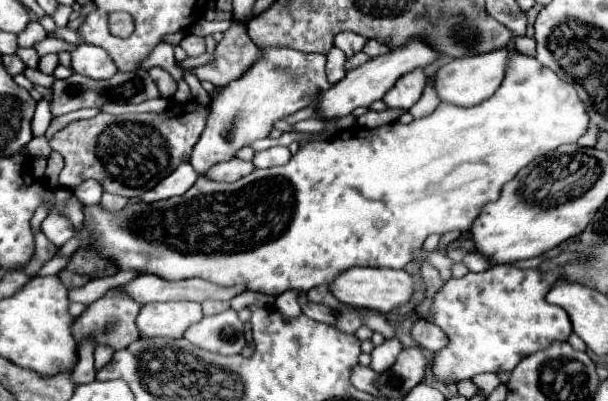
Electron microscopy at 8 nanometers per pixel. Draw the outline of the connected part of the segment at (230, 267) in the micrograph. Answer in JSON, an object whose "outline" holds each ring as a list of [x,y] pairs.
{"outline":[[[510,40],[508,46],[508,64],[506,64],[506,74],[504,74],[504,82],[500,84],[500,88],[492,94],[492,98],[480,102],[478,106],[472,108],[458,108],[458,106],[450,106],[450,104],[440,104],[430,116],[420,118],[420,120],[412,120],[410,124],[400,124],[400,122],[392,122],[392,124],[384,124],[380,128],[362,128],[362,126],[354,126],[352,130],[344,130],[338,134],[338,138],[334,140],[324,140],[324,142],[310,142],[304,148],[300,148],[286,166],[276,166],[276,168],[266,168],[266,170],[254,170],[252,174],[236,180],[236,182],[214,182],[206,176],[200,176],[196,180],[196,184],[182,196],[176,198],[168,198],[168,200],[160,200],[160,202],[152,202],[152,204],[142,204],[142,202],[128,202],[122,210],[106,210],[102,204],[94,204],[94,206],[84,206],[84,226],[80,232],[76,232],[74,224],[60,216],[58,210],[52,210],[46,220],[42,222],[42,232],[46,234],[46,238],[54,244],[54,246],[64,246],[68,240],[78,238],[80,240],[80,248],[84,250],[92,250],[96,252],[100,258],[112,262],[118,270],[134,270],[134,272],[142,272],[142,274],[158,274],[158,278],[170,278],[170,280],[182,280],[182,278],[202,278],[208,282],[216,282],[218,286],[238,286],[238,282],[246,282],[246,288],[252,292],[262,292],[262,294],[272,294],[278,296],[286,290],[300,290],[300,292],[308,292],[314,286],[322,286],[326,282],[332,282],[332,278],[350,268],[350,266],[374,266],[374,268],[404,268],[412,256],[412,250],[422,248],[426,236],[430,234],[444,234],[450,230],[460,230],[466,232],[472,224],[472,220],[478,216],[480,208],[486,202],[492,202],[498,198],[500,188],[512,180],[518,170],[522,170],[524,166],[528,166],[536,156],[548,154],[550,150],[556,150],[562,144],[572,144],[576,142],[586,126],[588,126],[588,114],[584,110],[582,100],[578,98],[576,90],[572,84],[562,82],[550,68],[542,66],[540,62],[536,62],[536,58],[528,58],[520,52],[512,52],[514,42]]]}

